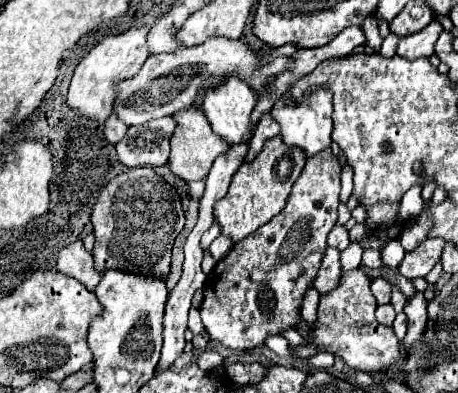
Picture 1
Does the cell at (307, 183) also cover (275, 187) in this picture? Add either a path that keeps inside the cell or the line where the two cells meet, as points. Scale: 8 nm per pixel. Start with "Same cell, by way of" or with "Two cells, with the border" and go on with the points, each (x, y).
Two cells, with the border (249, 235), (270, 222), (274, 216), (277, 216), (283, 210), (283, 207), (286, 207), (292, 186), (300, 177), (307, 159)

